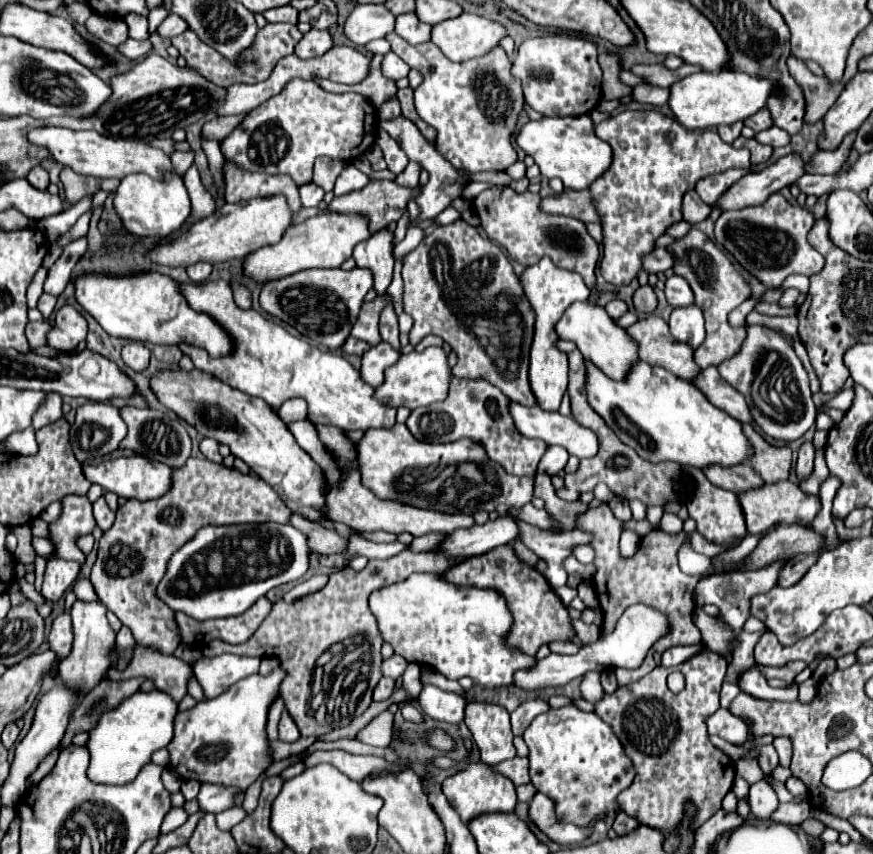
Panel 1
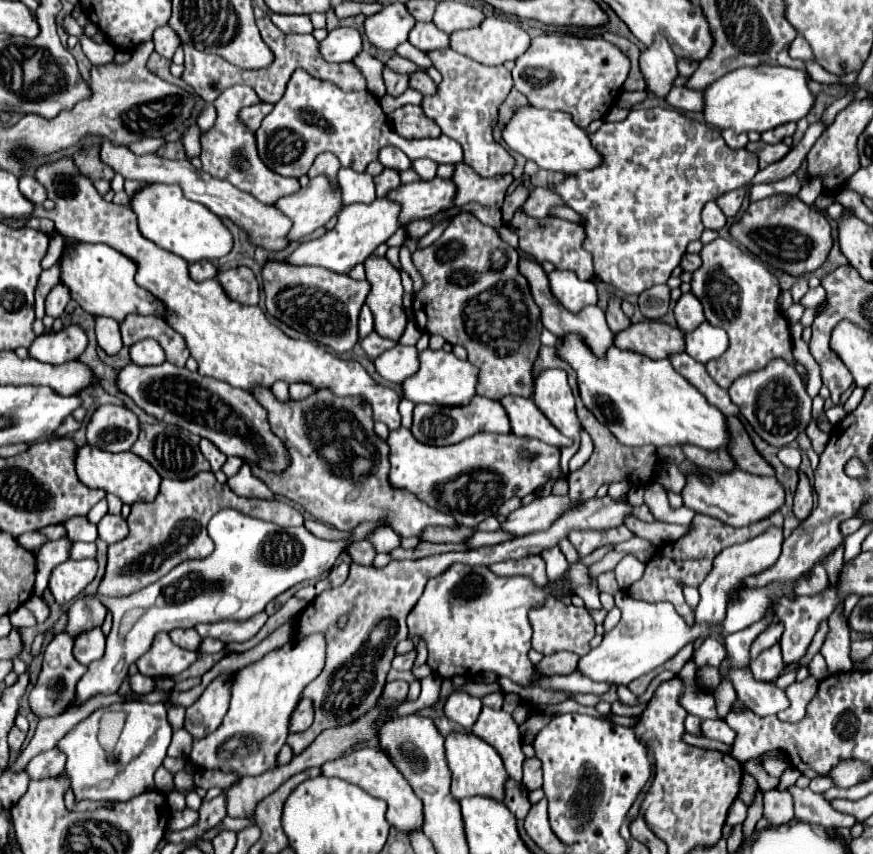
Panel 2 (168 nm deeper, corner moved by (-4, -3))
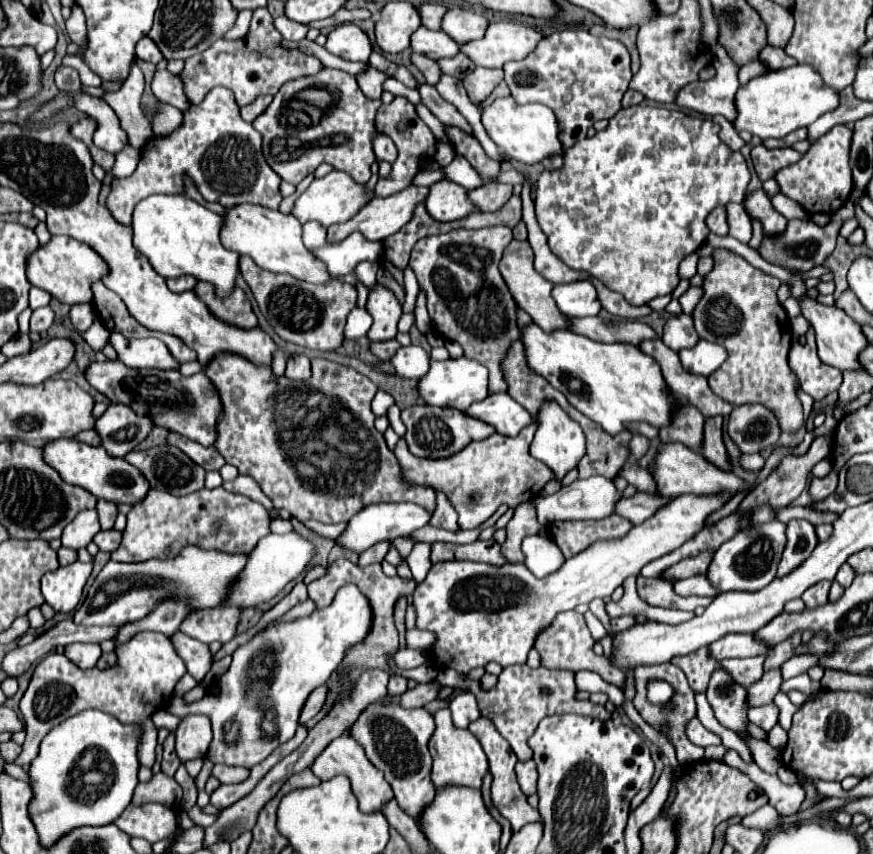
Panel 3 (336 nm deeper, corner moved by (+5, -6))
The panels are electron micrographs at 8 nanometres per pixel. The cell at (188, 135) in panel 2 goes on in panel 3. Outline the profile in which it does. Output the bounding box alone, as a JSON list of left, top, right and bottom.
[151,101,183,137]

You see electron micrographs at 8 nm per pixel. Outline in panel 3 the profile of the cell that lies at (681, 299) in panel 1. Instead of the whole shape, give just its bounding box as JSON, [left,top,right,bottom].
[663,313,699,351]

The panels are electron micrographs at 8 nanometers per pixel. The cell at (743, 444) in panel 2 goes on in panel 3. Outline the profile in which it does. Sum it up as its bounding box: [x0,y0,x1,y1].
[705,415,729,469]

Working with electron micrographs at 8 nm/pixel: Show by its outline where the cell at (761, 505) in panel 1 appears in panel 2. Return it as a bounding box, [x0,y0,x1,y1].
[682,470,784,528]

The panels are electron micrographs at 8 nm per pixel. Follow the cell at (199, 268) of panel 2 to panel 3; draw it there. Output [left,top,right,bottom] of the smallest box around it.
[167,275,197,293]

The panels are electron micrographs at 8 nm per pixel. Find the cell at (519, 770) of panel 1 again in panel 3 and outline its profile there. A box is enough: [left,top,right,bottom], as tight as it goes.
[515,759,537,795]

